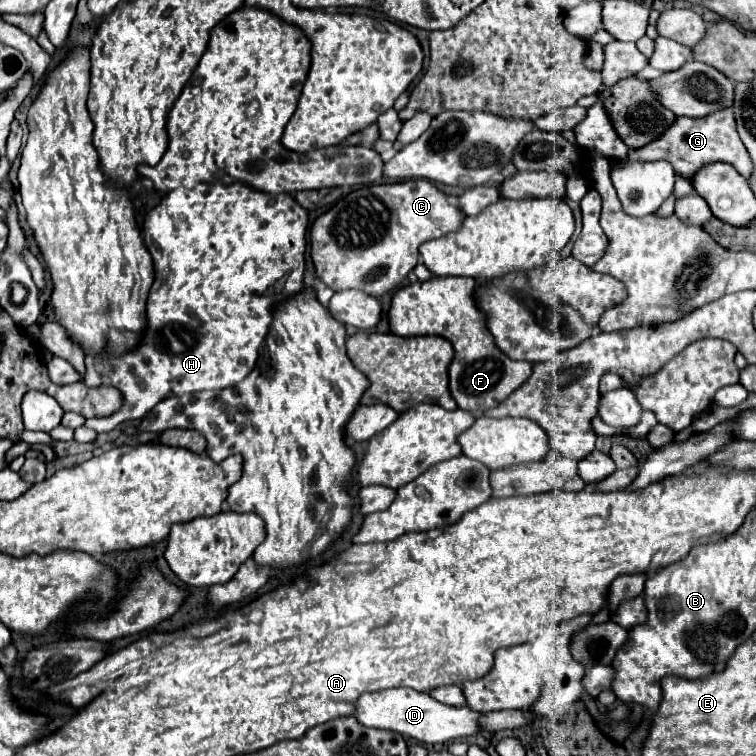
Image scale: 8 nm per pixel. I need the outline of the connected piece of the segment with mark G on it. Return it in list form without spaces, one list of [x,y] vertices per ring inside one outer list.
[[[721,110],[715,114],[709,114],[705,118],[677,118],[675,124],[671,128],[665,130],[665,134],[657,140],[653,140],[651,144],[637,148],[637,150],[629,150],[627,154],[627,162],[653,162],[653,160],[667,160],[675,174],[681,178],[691,180],[693,174],[697,174],[697,170],[701,166],[707,166],[709,162],[729,162],[743,178],[749,180],[749,174],[753,174],[753,162],[735,130],[735,118],[731,110]]]

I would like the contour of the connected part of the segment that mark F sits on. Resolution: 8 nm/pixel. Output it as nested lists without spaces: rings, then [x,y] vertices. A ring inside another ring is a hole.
[[[433,276],[427,282],[415,282],[415,284],[403,286],[393,296],[393,302],[389,308],[389,324],[391,324],[393,334],[399,334],[399,336],[435,334],[435,336],[447,338],[453,344],[455,358],[449,366],[449,390],[453,390],[453,398],[459,408],[473,410],[473,412],[481,412],[481,410],[497,406],[513,390],[517,390],[529,378],[529,374],[533,374],[533,364],[521,362],[521,360],[511,360],[497,348],[497,344],[493,342],[493,336],[489,336],[487,316],[483,310],[479,310],[479,302],[477,302],[479,286],[481,286],[481,282],[470,277]]]

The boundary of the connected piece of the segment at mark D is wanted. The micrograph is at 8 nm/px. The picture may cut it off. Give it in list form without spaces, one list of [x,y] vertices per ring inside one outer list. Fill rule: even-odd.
[[[405,688],[361,694],[361,698],[357,700],[357,710],[355,710],[355,718],[363,726],[393,730],[425,744],[437,744],[437,742],[447,742],[447,740],[479,734],[483,732],[479,724],[481,716],[483,716],[481,712],[469,710],[469,706],[445,706],[437,702],[435,698],[431,698],[427,692],[405,690]]]

